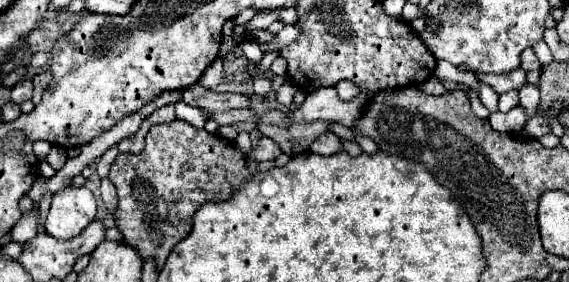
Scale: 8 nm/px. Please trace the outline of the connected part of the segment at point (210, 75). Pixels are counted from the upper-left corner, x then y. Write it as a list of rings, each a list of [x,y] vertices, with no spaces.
[[[216,59],[216,61],[204,71],[204,75],[200,77],[200,83],[202,83],[206,89],[214,89],[214,85],[222,83],[222,77],[224,77],[224,73],[222,73],[222,61]]]

